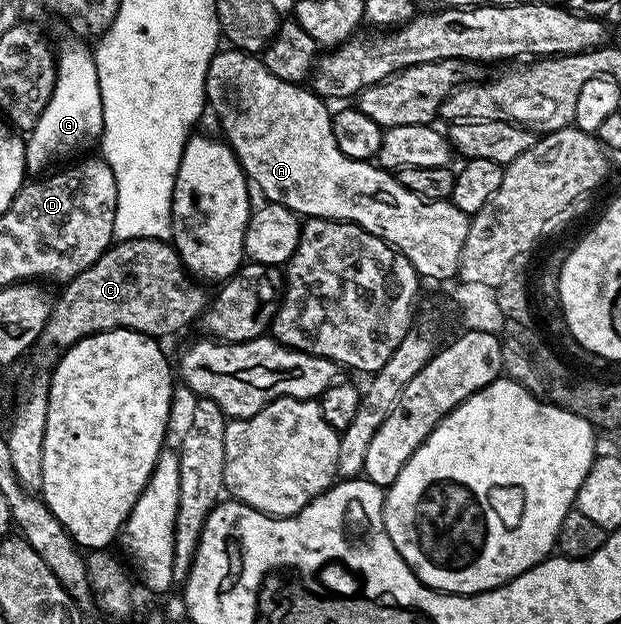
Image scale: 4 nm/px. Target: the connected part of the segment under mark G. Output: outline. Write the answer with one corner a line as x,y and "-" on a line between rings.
74,38
78,40
74,40
71,44
66,44
60,51
57,53
56,59
58,62
58,73
56,74
56,82
54,83
54,93
52,94
52,98
48,102
48,106
44,106
44,114
40,114
40,118
36,122
36,126
32,129
29,129
28,135
25,137
26,143
26,170
27,173
30,174
42,174
47,171
51,166
49,164
54,164
57,160
66,160
69,156
77,157
79,154
77,152
82,152
85,148
90,148
99,143
102,138
102,127
104,126
104,114
102,113
102,99
100,98
100,82
98,81
98,75
96,74
96,62
94,61
94,53
92,51
91,45
86,45
82,38

